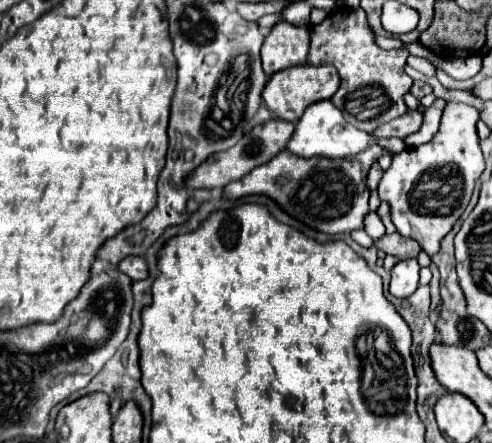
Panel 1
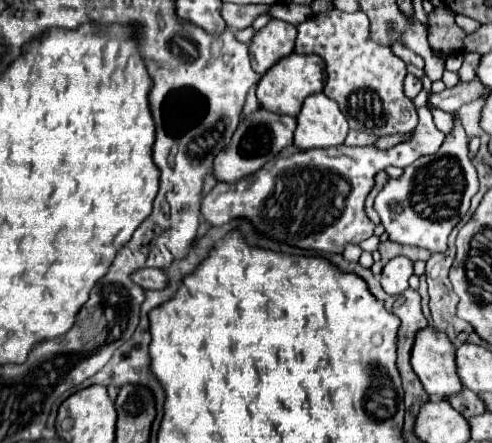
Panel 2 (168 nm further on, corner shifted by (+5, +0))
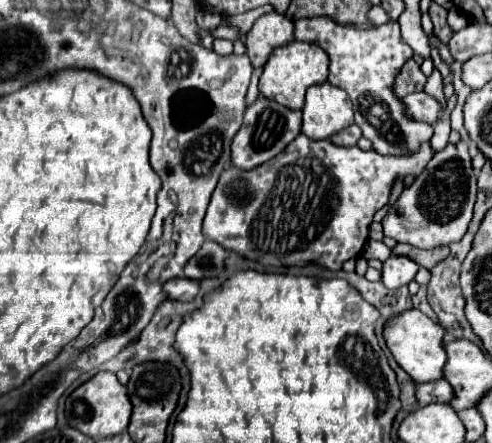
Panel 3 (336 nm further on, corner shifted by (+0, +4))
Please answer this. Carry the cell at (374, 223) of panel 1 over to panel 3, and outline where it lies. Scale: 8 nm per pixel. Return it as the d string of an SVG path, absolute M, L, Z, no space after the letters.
M369 241L361 255L363 255L365 259L379 259L379 261L385 261L385 259L391 255L391 251L389 251L389 249L385 247L385 243L381 243L381 241Z

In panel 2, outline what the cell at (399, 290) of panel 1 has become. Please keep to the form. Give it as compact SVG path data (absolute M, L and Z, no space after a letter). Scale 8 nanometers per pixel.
M394 257L382 269L382 289L388 295L400 295L408 289L408 279L414 273L414 263L406 257Z

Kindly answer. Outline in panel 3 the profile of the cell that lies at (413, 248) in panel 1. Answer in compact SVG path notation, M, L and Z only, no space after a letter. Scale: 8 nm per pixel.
M397 245L393 249L395 255L405 255L409 259L413 259L417 265L425 267L425 269L433 269L441 259L445 259L451 251L449 247L435 247L431 251L423 251L423 249L417 249L417 247L411 247L411 245Z

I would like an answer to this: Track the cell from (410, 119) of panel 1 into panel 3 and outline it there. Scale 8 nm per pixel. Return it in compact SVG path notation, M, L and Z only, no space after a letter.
M353 123L353 125L345 127L343 131L331 135L331 143L335 143L335 145L345 145L345 147L353 147L353 145L359 141L359 137L361 137L361 131L359 131L359 127Z

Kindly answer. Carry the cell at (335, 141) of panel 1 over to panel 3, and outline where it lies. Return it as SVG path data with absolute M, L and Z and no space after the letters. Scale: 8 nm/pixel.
M331 83L311 85L303 107L303 133L311 139L329 139L353 123L349 95Z

